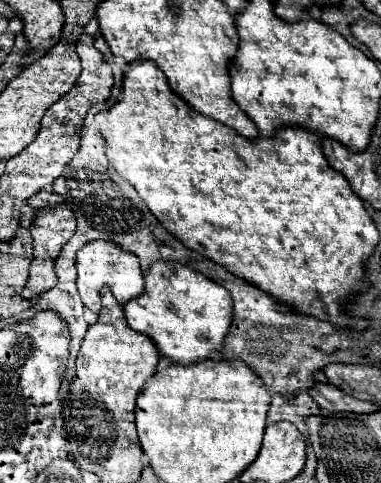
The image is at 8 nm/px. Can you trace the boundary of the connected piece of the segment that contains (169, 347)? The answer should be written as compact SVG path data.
M154 263L144 281L144 293L128 301L124 313L128 325L150 337L162 357L174 365L190 365L212 359L222 351L234 323L232 299L222 285L180 263Z

